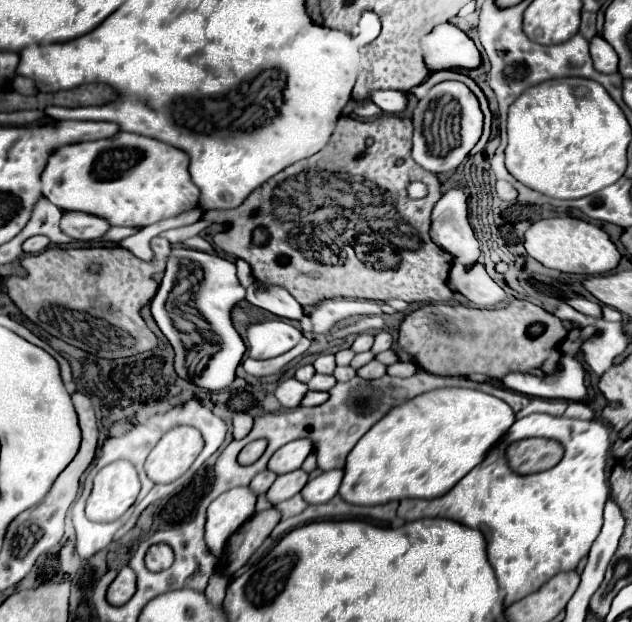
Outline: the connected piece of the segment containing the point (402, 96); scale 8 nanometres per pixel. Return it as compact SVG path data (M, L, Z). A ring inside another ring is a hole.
M374 91L372 93L372 101L388 115L400 115L402 111L406 111L408 107L408 95L406 91Z

